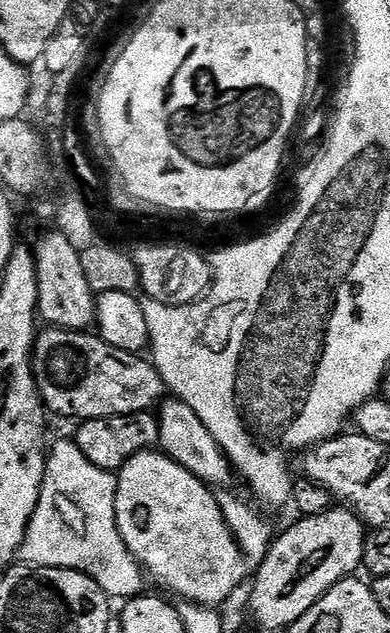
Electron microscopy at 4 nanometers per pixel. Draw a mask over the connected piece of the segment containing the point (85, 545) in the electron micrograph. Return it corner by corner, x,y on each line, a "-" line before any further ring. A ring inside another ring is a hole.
75,440
51,446
44,463
44,482
38,507
24,534
19,556
36,569
73,569
93,577
113,598
137,596
142,573
122,547
116,526
116,494
109,478
82,455

